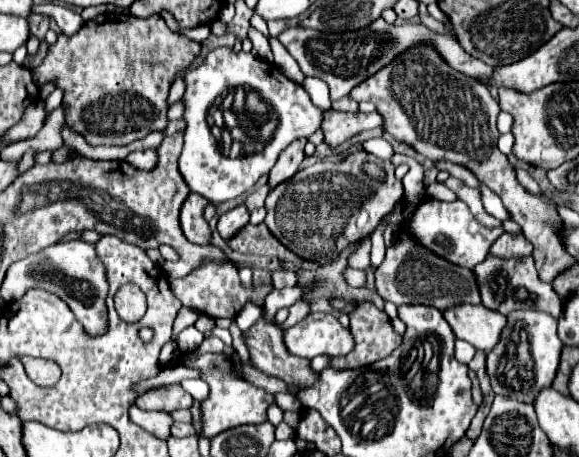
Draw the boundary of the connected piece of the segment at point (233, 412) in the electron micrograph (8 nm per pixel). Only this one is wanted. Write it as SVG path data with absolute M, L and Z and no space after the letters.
M205 353L197 357L191 363L183 363L189 367L195 367L203 371L203 381L209 383L209 397L201 403L203 411L203 435L205 437L215 437L217 433L225 429L233 429L239 425L257 425L267 421L267 409L271 403L275 403L275 395L267 393L265 389L259 389L247 381L231 377L231 359L217 355L217 353Z

